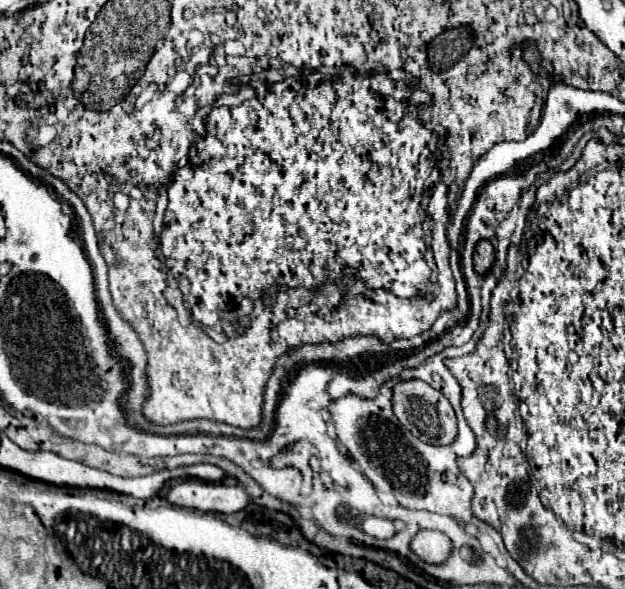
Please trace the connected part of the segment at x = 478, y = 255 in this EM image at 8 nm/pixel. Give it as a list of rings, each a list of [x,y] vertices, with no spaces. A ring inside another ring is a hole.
[[[479,240],[477,242],[477,248],[475,248],[475,254],[473,254],[473,266],[475,266],[475,272],[485,276],[491,268],[495,260],[495,248],[489,240]]]

